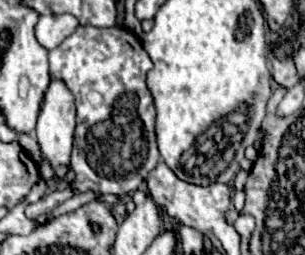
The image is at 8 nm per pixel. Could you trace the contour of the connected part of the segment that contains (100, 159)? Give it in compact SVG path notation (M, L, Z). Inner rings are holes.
M79 26L63 44L49 52L49 66L51 76L61 78L75 96L77 128L71 166L77 180L75 192L65 186L47 194L37 204L29 204L25 214L33 220L39 214L53 212L63 200L85 190L127 196L139 190L145 184L147 174L159 164L155 104L145 84L145 76L153 68L153 62L133 32L117 26Z

